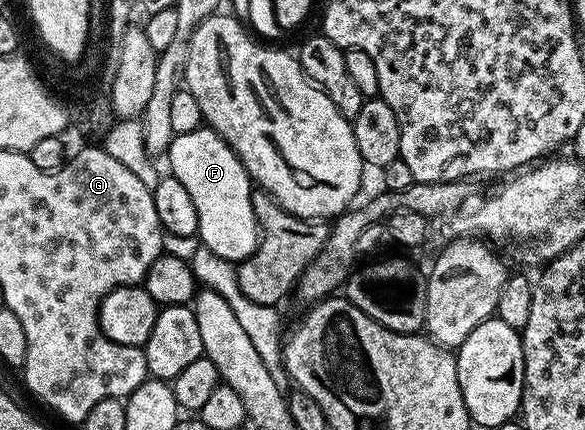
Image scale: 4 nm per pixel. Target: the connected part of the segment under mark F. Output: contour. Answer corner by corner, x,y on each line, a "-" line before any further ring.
206,125
175,135
166,149
170,174
185,185
197,208
198,242
238,265
259,248
259,222
253,213
253,184
245,165
230,145

